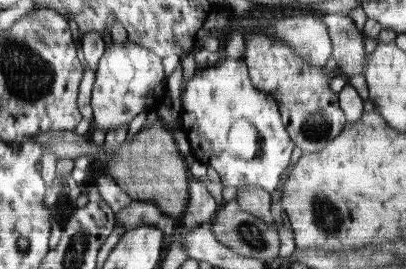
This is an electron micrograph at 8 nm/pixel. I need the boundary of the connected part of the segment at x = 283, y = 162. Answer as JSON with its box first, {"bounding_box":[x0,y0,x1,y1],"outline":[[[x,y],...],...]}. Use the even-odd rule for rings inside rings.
{"bounding_box":[180,57,294,193],"outline":[[[224,57],[218,65],[213,65],[208,70],[196,70],[195,75],[185,85],[180,86],[180,91],[181,131],[188,138],[191,147],[190,154],[208,167],[214,167],[220,175],[220,184],[223,187],[256,186],[265,189],[268,193],[273,193],[280,181],[280,173],[284,171],[286,165],[290,165],[290,153],[294,149],[294,143],[290,141],[286,133],[287,126],[282,123],[283,118],[280,115],[279,105],[274,103],[274,96],[262,90],[258,91],[252,83],[246,60],[242,57],[238,59]],[[236,125],[238,129],[244,129],[246,133],[250,127],[250,135],[252,135],[252,139],[242,141],[244,145],[242,145],[242,151],[238,151],[238,159],[236,159],[236,153],[230,149],[230,137],[228,137],[230,127],[234,129]]]}

